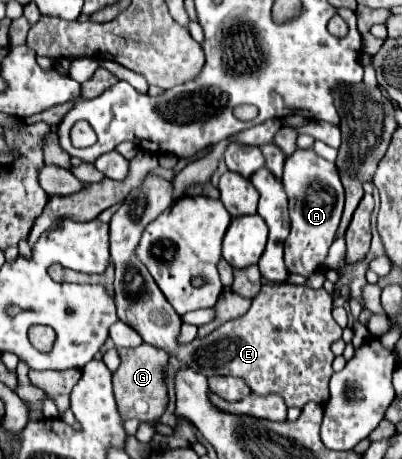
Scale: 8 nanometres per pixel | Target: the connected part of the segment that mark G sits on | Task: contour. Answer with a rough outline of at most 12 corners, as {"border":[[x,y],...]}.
{"border":[[117,348],[121,418],[159,420],[169,402],[169,354]]}

